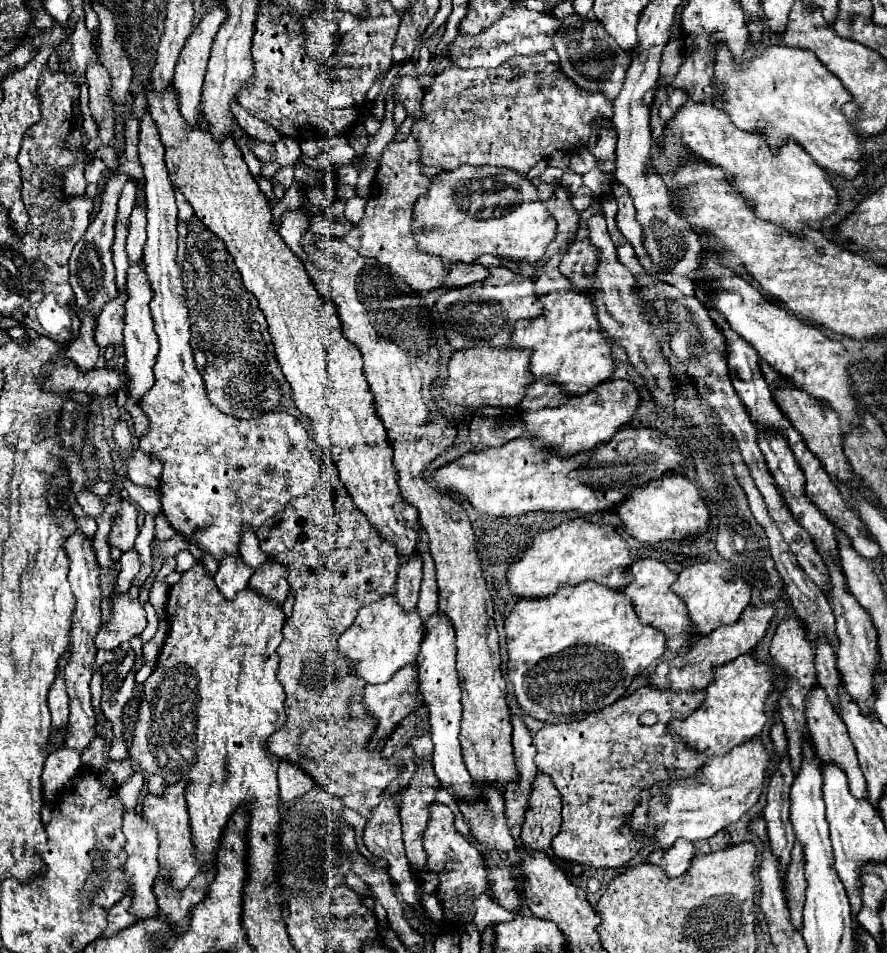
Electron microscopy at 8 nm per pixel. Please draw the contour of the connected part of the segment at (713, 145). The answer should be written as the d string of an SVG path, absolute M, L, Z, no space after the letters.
M688 102L678 110L668 122L668 130L700 160L724 168L728 180L736 184L736 190L748 198L752 208L756 208L756 216L780 224L796 236L800 236L806 226L822 222L838 210L838 190L830 184L828 172L824 172L804 148L796 146L794 140L782 146L780 154L774 154L764 136L738 130L714 104L694 102Z

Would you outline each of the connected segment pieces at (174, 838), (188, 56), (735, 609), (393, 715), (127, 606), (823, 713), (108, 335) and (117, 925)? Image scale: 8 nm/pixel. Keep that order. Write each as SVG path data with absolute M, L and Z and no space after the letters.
M180 780L176 784L168 784L164 794L156 796L156 794L148 794L144 796L142 808L144 808L144 816L156 826L158 830L158 838L160 838L160 852L158 852L158 862L160 868L166 870L172 878L172 884L182 890L184 886L188 886L188 882L198 874L201 866L194 856L194 842L192 842L192 832L190 832L190 816L188 816L188 806L186 806L186 792L188 782Z
M216 4L212 8L212 12L208 12L200 24L198 24L198 30L186 40L182 52L180 52L180 58L178 58L178 64L176 64L176 74L174 74L174 90L176 90L176 96L178 96L178 108L180 108L180 114L182 118L186 120L186 126L188 128L194 128L198 122L200 122L200 92L202 92L202 84L204 84L204 76L206 76L206 70L208 70L208 58L210 58L210 48L212 48L212 42L214 42L214 36L220 28L220 24L224 22L226 18L226 8L224 4Z
M726 560L722 562L704 562L694 564L678 574L678 580L672 584L672 592L676 592L688 606L694 628L700 636L710 634L718 626L734 624L744 608L750 604L754 586L742 578L742 574Z
M408 664L404 666L400 672L396 672L396 676L392 676L392 680L384 682L384 684L372 684L366 686L364 690L364 704L366 710L378 718L378 728L376 734L370 742L372 750L380 750L388 738L388 734L392 734L392 728L396 728L408 714L412 714L420 704L424 704L424 696L418 688L418 676L416 676L416 664Z
M112 594L110 614L112 618L102 622L100 632L96 634L94 644L98 650L114 650L122 642L130 642L130 638L142 634L148 624L140 600L130 598L128 594Z
M814 688L808 692L808 700L806 700L806 718L808 718L808 730L810 730L810 736L814 740L814 746L816 746L816 754L820 756L822 764L830 764L834 762L836 766L844 768L844 774L848 776L848 788L852 792L852 796L858 796L858 798L868 798L868 792L866 792L866 780L864 780L864 774L860 772L860 766L858 766L858 758L856 758L856 750L852 746L852 740L846 732L846 724L840 720L840 716L834 712L832 704L828 702L828 696L822 688Z
M118 290L118 296L104 305L95 332L95 340L101 348L104 346L104 341L123 341L126 300L126 292Z
M126 894L126 896L108 912L108 926L106 926L106 930L104 930L104 936L114 936L114 934L122 932L124 928L132 926L132 924L138 920L136 916L130 914L130 902L132 902L132 900L128 900L128 894Z

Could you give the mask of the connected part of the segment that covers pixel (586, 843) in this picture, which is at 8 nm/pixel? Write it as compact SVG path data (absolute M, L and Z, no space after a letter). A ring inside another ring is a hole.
M642 686L634 692L634 696L624 696L616 704L602 708L600 712L588 714L580 722L570 724L546 724L536 736L536 766L546 772L554 786L562 796L562 830L558 834L558 842L552 842L554 856L566 862L578 862L592 868L624 868L630 860L638 856L638 852L650 840L636 840L636 834L628 828L628 816L632 808L636 808L636 800L640 800L640 792L648 788L648 784L656 784L660 780L684 780L688 776L696 776L700 766L704 764L700 754L672 736L668 732L668 724L674 718L690 716L704 702L704 692L672 692L658 690L656 686ZM644 712L654 712L658 722L646 726L640 722Z

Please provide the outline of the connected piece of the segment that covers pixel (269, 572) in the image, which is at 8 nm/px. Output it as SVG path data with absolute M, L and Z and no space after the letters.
M266 560L250 578L250 586L260 592L262 596L268 596L276 604L284 604L288 594L288 570L282 564L276 564L276 560Z

